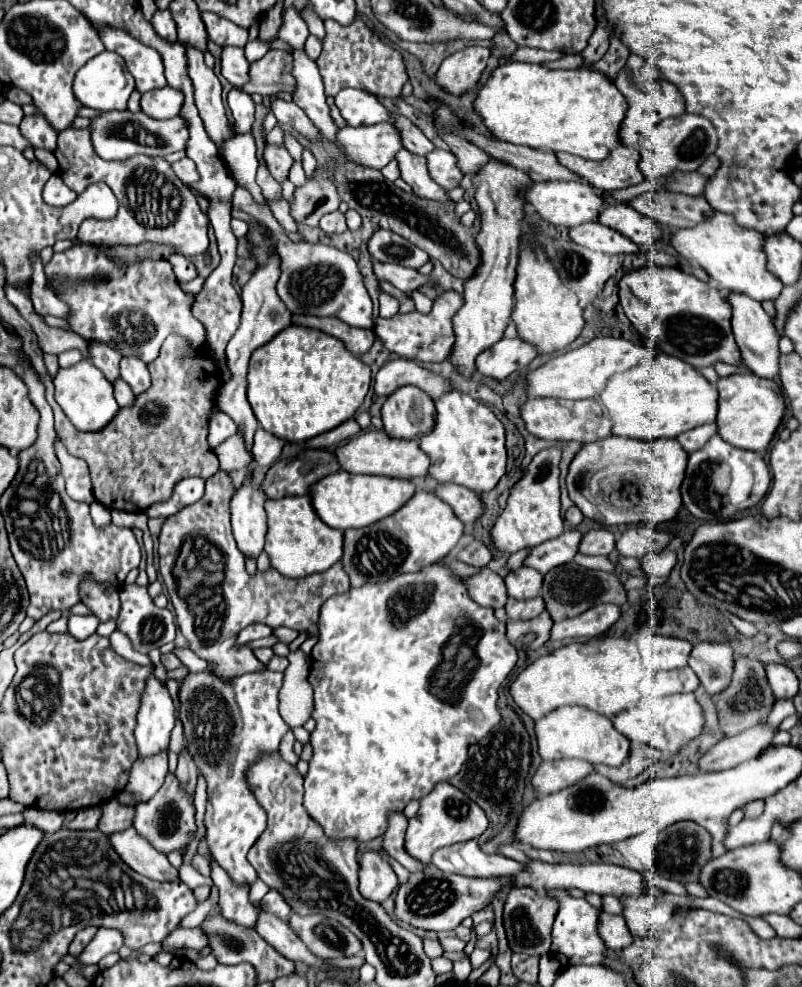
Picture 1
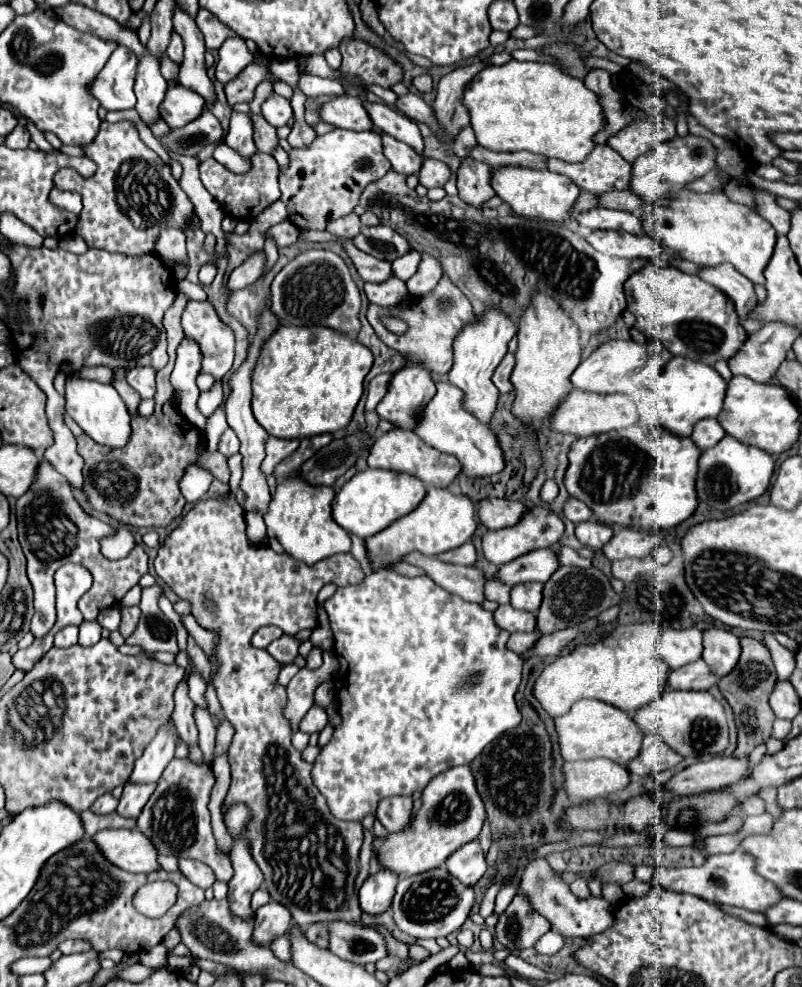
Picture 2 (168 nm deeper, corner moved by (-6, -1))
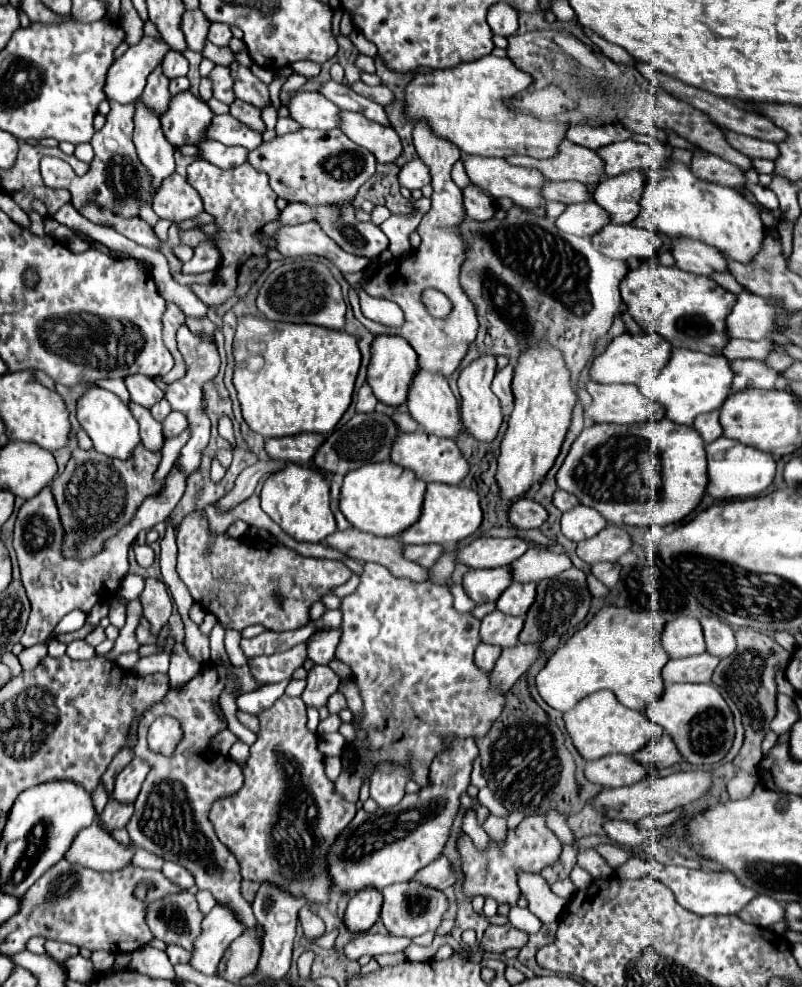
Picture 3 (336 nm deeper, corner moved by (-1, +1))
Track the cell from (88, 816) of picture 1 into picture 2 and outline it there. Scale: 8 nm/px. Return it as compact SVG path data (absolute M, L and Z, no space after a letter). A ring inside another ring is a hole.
M104 793L102 797L98 797L96 801L94 801L94 805L90 807L94 813L98 813L98 815L106 815L106 813L112 813L114 809L116 809L116 797L112 795L112 793Z

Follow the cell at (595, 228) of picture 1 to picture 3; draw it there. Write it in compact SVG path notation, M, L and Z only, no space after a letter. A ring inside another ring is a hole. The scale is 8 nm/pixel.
M609 223L599 233L595 233L591 237L591 243L599 253L621 261L627 261L631 257L653 259L663 247L663 241L657 233L633 225L615 223Z

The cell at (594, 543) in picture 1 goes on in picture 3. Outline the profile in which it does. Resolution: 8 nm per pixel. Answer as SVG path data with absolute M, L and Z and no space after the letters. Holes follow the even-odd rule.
M577 505L561 517L561 533L575 543L597 535L605 525L607 521L595 509L585 505Z

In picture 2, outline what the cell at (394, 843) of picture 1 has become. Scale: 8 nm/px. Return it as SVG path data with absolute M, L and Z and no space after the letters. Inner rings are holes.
M394 795L394 797L380 799L378 809L376 809L376 819L380 819L386 831L394 833L394 831L404 829L410 817L412 817L412 797Z

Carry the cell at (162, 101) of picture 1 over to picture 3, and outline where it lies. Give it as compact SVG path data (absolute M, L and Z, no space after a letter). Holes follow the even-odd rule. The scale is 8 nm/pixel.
M181 91L171 97L171 107L161 117L163 133L173 147L199 145L213 111L191 91Z

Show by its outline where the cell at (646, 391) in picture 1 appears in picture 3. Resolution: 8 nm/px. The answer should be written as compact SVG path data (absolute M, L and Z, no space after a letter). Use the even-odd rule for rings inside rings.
M673 349L673 355L661 375L651 383L647 395L661 403L665 409L665 417L679 425L693 425L693 419L701 413L715 411L723 405L723 401L731 393L733 373L729 369L729 361L723 355L703 355L699 351L689 349Z

